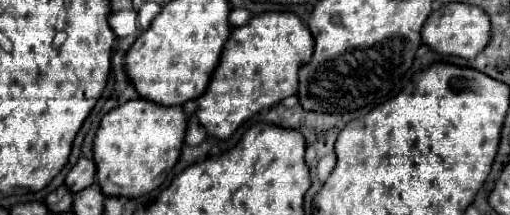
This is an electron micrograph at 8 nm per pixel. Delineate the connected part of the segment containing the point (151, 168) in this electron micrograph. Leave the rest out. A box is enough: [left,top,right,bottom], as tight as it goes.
[93,99,187,197]

